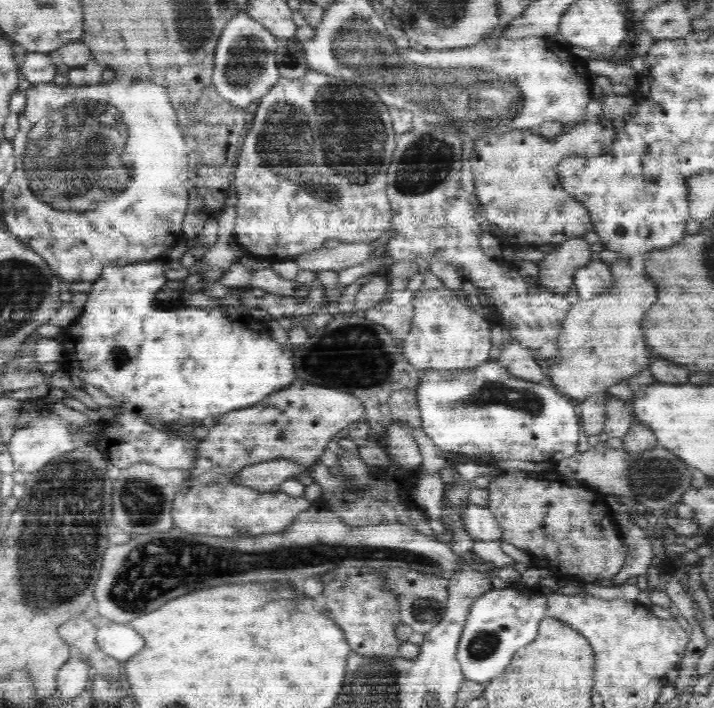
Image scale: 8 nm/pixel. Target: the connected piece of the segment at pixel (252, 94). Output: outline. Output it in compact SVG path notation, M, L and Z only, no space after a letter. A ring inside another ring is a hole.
M238 14L226 24L214 54L214 86L224 100L240 108L248 106L249 110L280 80L274 60L277 40L264 25L246 14Z

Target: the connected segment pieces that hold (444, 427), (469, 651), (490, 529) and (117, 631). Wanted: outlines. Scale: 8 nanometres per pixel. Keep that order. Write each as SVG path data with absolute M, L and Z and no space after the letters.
M488 359L486 363L480 363L478 367L471 371L460 371L458 375L442 376L434 370L420 370L420 385L418 385L418 412L422 419L422 430L432 439L432 443L440 451L448 452L450 455L462 455L468 457L468 463L482 463L483 465L494 465L494 461L522 460L534 462L560 463L562 460L570 459L578 453L578 436L580 436L580 419L576 415L576 402L572 402L568 397L558 393L554 386L546 388L539 383L528 382L516 376L512 376L507 368L500 365L497 360Z
M508 587L492 589L479 596L468 611L456 651L465 680L485 685L500 676L512 662L516 650L536 640L539 624L547 617L547 610L547 595L537 590Z
M469 503L465 507L464 513L465 530L473 540L484 542L502 541L502 528L496 522L496 517L492 515L488 506L482 508Z
M107 622L97 629L96 642L99 650L104 654L126 662L138 654L145 645L143 636L140 636L130 623Z

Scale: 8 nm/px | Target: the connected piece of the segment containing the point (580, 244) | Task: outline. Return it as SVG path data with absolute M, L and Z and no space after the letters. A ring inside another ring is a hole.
M582 237L546 249L544 258L537 263L539 284L557 295L566 294L573 288L574 272L591 261L590 254L590 244Z

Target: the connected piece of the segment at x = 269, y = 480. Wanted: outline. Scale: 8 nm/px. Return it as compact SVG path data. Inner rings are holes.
M277 459L250 465L235 473L234 480L240 485L264 492L278 492L286 479L296 477L301 470L298 463Z

